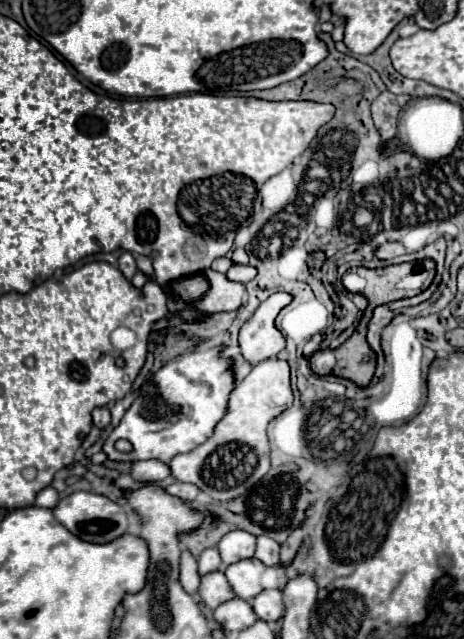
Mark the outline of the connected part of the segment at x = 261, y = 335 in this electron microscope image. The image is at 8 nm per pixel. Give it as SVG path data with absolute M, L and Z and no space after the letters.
M276 292L266 298L254 316L240 328L240 348L250 364L272 358L284 350L286 338L276 328L276 316L294 300L288 292Z

